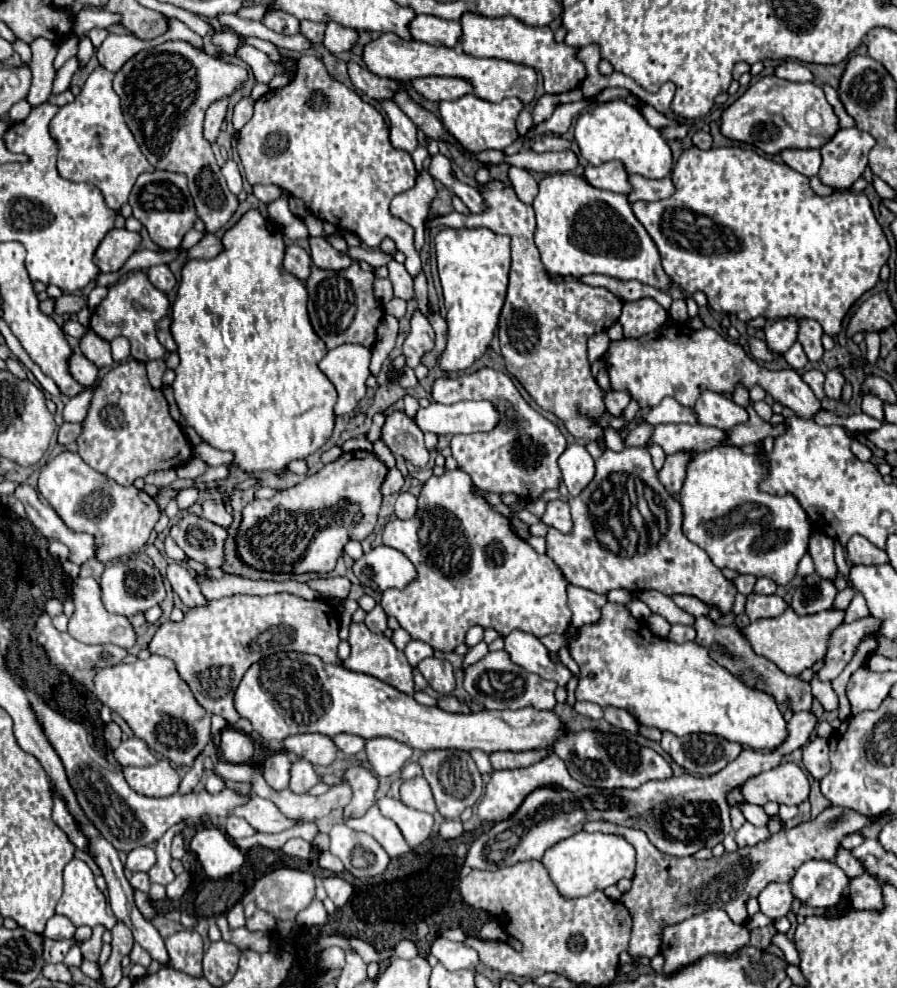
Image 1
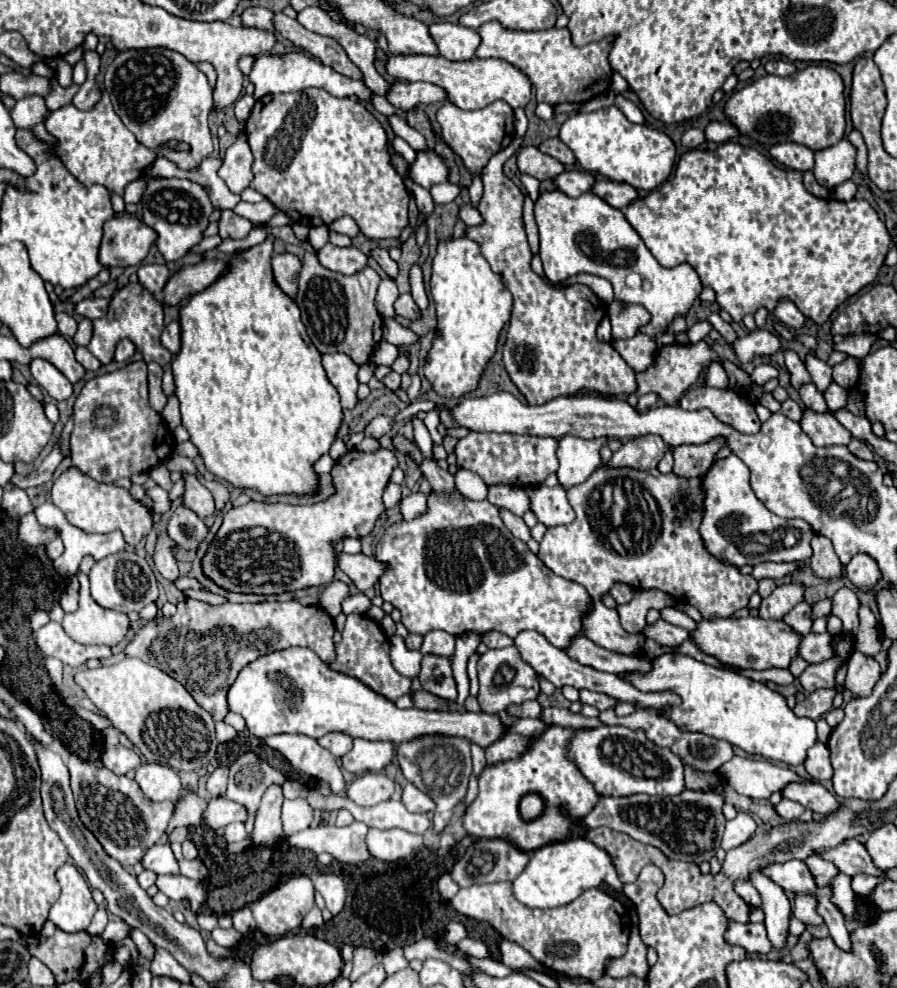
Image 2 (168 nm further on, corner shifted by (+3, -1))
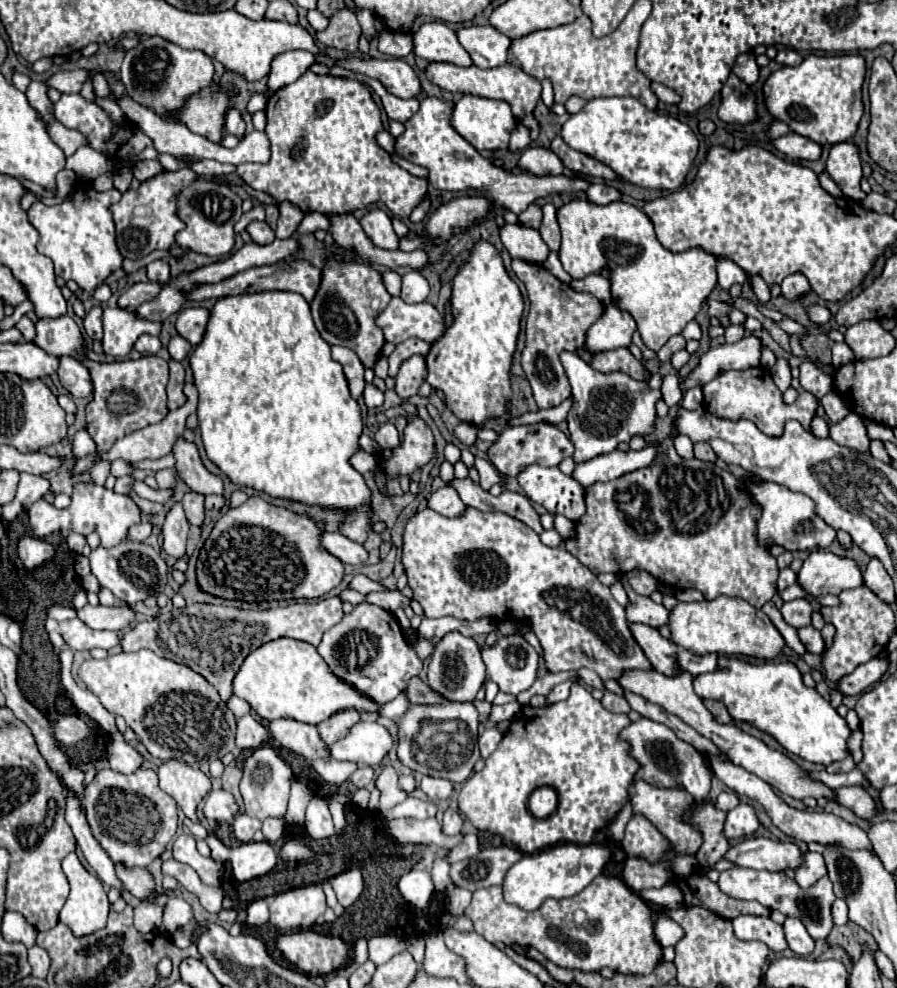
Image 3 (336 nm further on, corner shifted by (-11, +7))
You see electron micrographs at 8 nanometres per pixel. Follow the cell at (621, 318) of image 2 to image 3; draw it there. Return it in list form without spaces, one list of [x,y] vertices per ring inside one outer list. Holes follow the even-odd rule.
[[[606,306],[602,316],[586,332],[586,350],[590,354],[614,350],[620,346],[630,346],[632,334],[636,330],[634,318],[618,310],[616,306]]]

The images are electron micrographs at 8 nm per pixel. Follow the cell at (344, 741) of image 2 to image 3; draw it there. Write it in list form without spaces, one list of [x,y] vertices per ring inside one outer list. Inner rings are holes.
[[[342,710],[342,712],[336,712],[334,716],[330,716],[330,720],[324,720],[322,724],[316,724],[316,728],[318,728],[320,738],[326,744],[332,744],[332,742],[344,738],[348,734],[348,730],[358,720],[360,720],[360,716],[358,716],[356,710]]]

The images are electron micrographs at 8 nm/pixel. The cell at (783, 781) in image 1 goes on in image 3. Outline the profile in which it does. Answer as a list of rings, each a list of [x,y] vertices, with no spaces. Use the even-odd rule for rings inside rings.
[[[848,786],[848,788],[838,788],[836,790],[836,802],[850,808],[856,816],[870,820],[878,814],[878,802],[858,786]]]

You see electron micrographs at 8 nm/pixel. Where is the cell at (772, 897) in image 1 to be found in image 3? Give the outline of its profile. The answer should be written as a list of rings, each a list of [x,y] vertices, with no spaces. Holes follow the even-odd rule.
[[[786,918],[784,932],[786,932],[786,942],[794,954],[810,956],[814,952],[814,940],[810,938],[810,934],[806,932],[804,924],[798,918]]]

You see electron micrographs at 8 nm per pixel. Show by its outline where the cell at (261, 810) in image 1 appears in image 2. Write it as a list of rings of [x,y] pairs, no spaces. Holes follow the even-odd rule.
[[[224,796],[210,798],[208,808],[204,814],[208,826],[212,828],[226,828],[232,822],[244,822],[248,820],[248,812],[244,812],[242,804],[236,804]]]

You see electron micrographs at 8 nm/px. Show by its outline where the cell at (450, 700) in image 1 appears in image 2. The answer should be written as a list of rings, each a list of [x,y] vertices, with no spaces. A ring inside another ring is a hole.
[[[424,690],[412,692],[412,696],[414,696],[414,704],[418,708],[422,708],[422,710],[446,710],[450,706],[448,700],[438,698],[438,696],[432,696],[430,692],[424,692]]]

